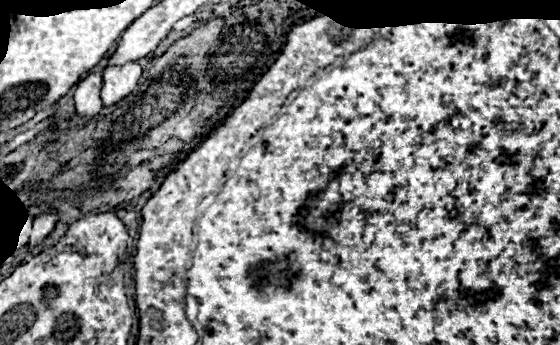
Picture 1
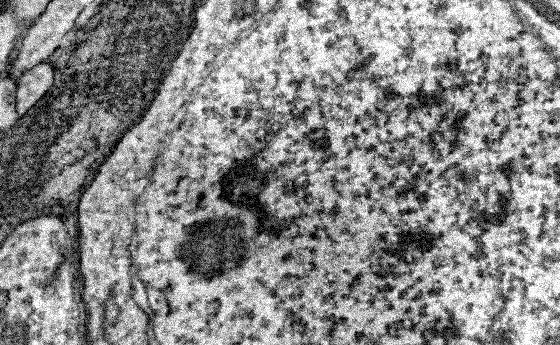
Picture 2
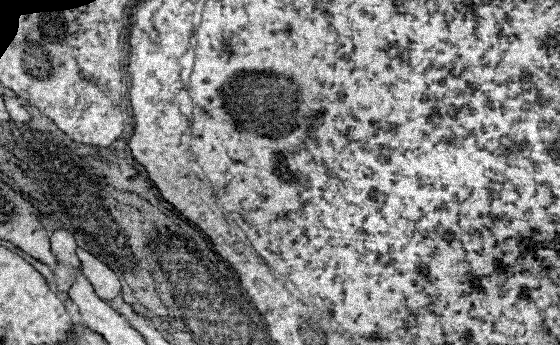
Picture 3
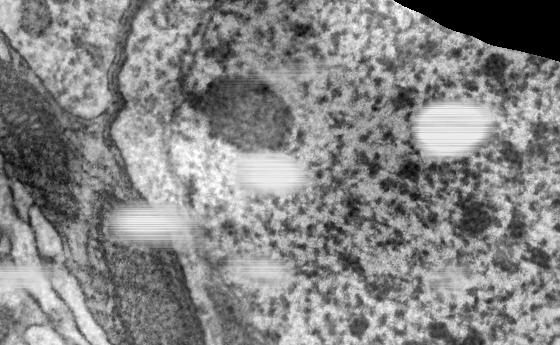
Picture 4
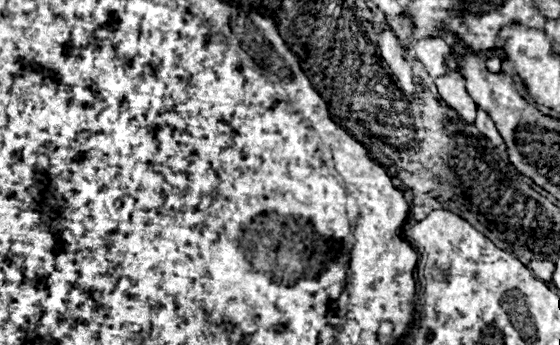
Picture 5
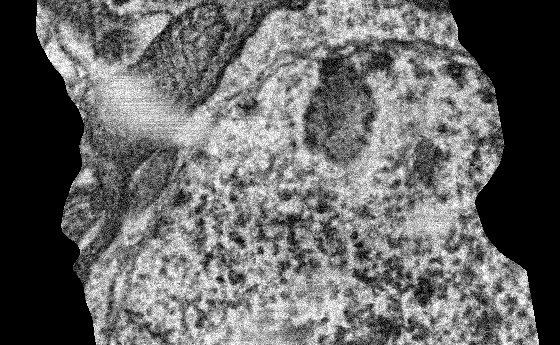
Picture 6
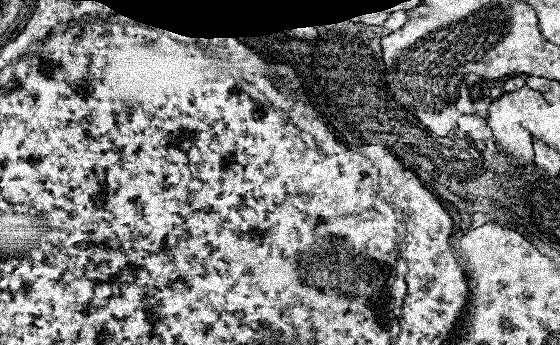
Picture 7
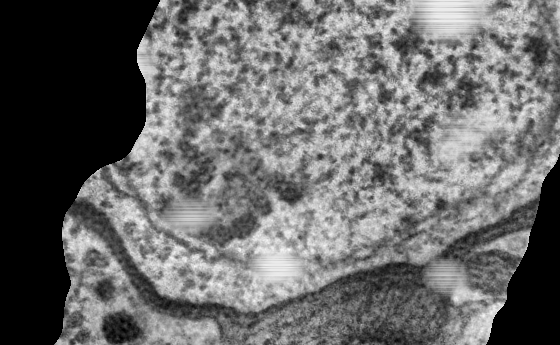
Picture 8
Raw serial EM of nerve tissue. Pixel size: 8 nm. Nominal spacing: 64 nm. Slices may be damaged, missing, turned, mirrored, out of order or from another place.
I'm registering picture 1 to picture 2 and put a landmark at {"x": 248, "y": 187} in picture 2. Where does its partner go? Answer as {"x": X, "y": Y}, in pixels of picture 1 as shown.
{"x": 317, "y": 220}

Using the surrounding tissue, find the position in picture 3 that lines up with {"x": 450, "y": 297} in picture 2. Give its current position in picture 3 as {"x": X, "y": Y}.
{"x": 492, "y": 32}

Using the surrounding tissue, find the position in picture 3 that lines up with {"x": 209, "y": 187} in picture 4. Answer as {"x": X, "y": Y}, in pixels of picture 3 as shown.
{"x": 244, "y": 181}

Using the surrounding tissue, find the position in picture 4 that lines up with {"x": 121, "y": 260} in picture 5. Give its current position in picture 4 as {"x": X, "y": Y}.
{"x": 407, "y": 136}

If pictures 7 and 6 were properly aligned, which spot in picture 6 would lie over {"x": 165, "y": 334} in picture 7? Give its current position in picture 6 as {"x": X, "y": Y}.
{"x": 440, "y": 272}

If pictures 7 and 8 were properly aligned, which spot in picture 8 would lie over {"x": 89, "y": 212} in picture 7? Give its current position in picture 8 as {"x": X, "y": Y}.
{"x": 388, "y": 26}

